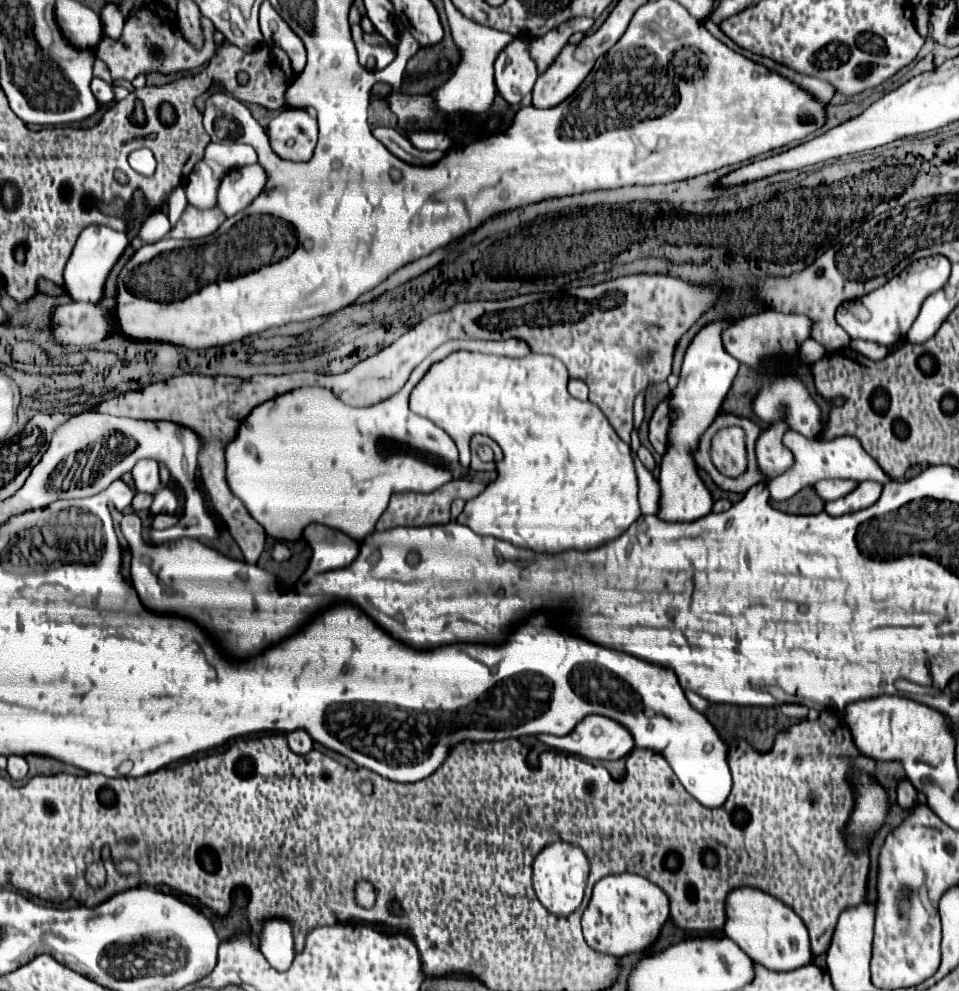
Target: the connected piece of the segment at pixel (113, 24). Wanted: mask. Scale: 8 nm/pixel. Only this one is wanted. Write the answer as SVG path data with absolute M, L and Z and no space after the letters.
M105 3L105 7L101 9L101 27L103 27L103 33L113 37L113 39L119 39L121 35L121 29L123 29L123 13L119 9L119 5L113 5L113 3Z

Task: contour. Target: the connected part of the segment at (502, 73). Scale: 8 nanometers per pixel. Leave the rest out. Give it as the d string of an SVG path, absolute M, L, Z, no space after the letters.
M515 39L495 59L497 91L509 105L517 105L525 95L531 93L535 81L537 69L529 57L529 43Z

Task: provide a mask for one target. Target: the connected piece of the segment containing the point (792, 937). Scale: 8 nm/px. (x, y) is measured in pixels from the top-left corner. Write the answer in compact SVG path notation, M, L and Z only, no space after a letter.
M735 889L727 897L725 935L733 939L753 961L771 971L793 971L811 963L807 927L793 909L757 889Z

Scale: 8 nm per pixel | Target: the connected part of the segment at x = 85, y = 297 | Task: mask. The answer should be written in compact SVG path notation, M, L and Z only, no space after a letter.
M101 225L85 227L75 243L75 249L67 261L65 275L63 275L69 297L75 301L99 303L103 299L105 281L127 247L129 247L129 239L125 233L119 233L119 231L113 231L111 227L101 227Z

